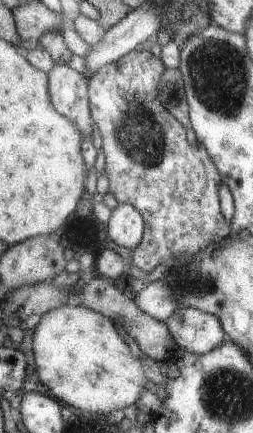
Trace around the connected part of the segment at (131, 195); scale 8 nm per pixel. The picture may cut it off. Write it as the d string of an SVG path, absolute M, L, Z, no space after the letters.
M141 46L138 49L127 52L121 59L111 62L103 68L99 68L86 82L90 116L95 121L95 126L101 138L101 149L105 158L105 167L102 172L107 176L107 193L110 193L114 197L117 204L129 204L133 206L141 214L144 223L145 230L143 230L141 242L135 246L133 254L131 254L131 261L133 261L134 267L137 267L142 272L150 272L160 264L170 263L171 256L175 256L175 254L195 254L205 244L215 242L215 240L221 240L221 238L229 235L229 226L223 220L221 210L219 210L219 200L217 200L217 184L219 184L218 170L215 168L213 162L211 162L211 157L208 157L207 152L203 150L201 144L197 143L195 146L191 146L185 140L185 130L183 130L182 124L179 124L179 121L171 116L169 110L163 108L163 104L157 100L157 84L161 83L159 76L162 76L161 70L164 69L160 58L155 58L155 56L152 56L146 50L145 46Z

